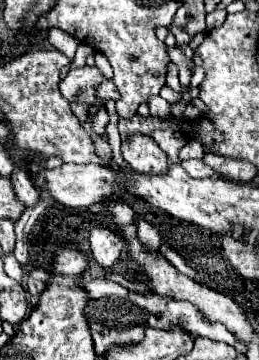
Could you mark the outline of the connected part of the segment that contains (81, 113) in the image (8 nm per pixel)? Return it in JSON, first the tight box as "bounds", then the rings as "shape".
{"bounds":[60,66,106,122],"shape":[[[84,66],[78,70],[70,70],[68,76],[60,82],[60,92],[68,98],[72,112],[80,122],[88,118],[88,114],[96,114],[98,96],[96,88],[106,80],[106,76],[96,66]]]}

